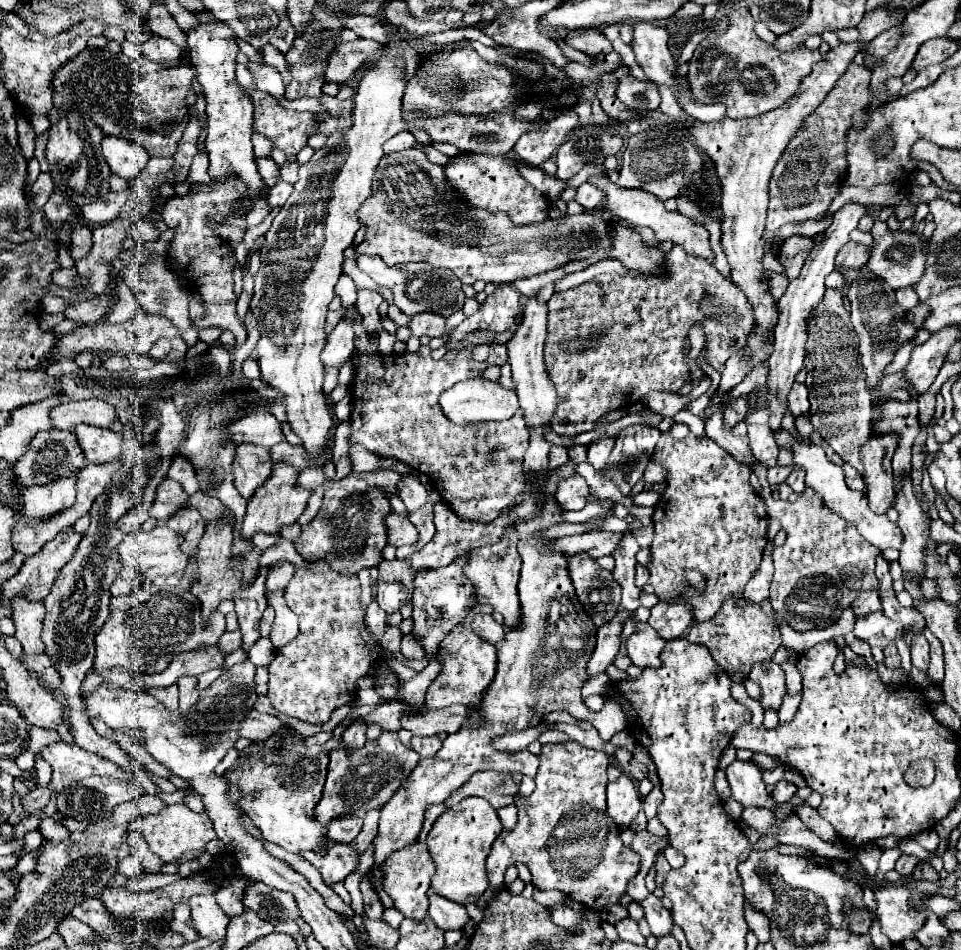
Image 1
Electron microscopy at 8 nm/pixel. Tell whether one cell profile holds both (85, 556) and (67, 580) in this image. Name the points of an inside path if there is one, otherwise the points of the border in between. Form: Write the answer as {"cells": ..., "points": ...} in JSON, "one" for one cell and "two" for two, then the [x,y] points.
{"cells":"one","points":[[71,567]]}

